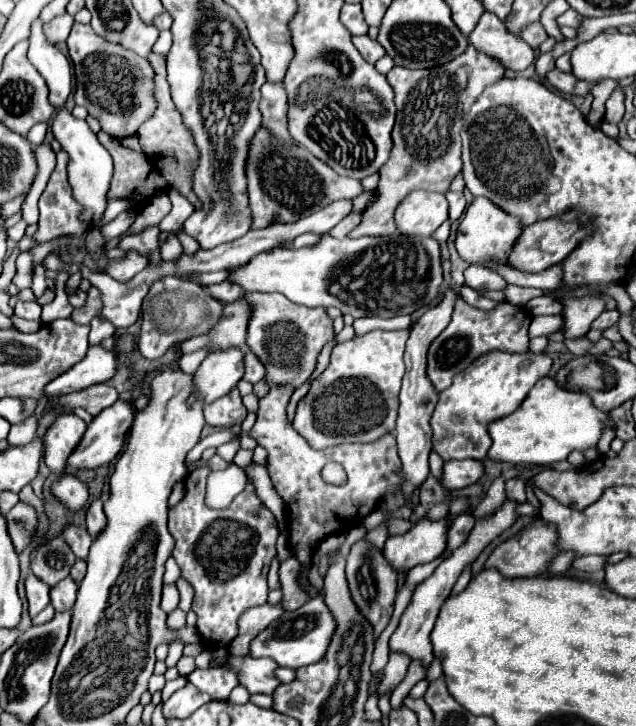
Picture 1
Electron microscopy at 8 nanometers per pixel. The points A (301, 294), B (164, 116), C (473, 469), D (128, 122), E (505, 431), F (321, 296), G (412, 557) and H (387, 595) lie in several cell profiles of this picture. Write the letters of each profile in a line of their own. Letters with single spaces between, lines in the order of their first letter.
A F
B
C
D
E
G
H

